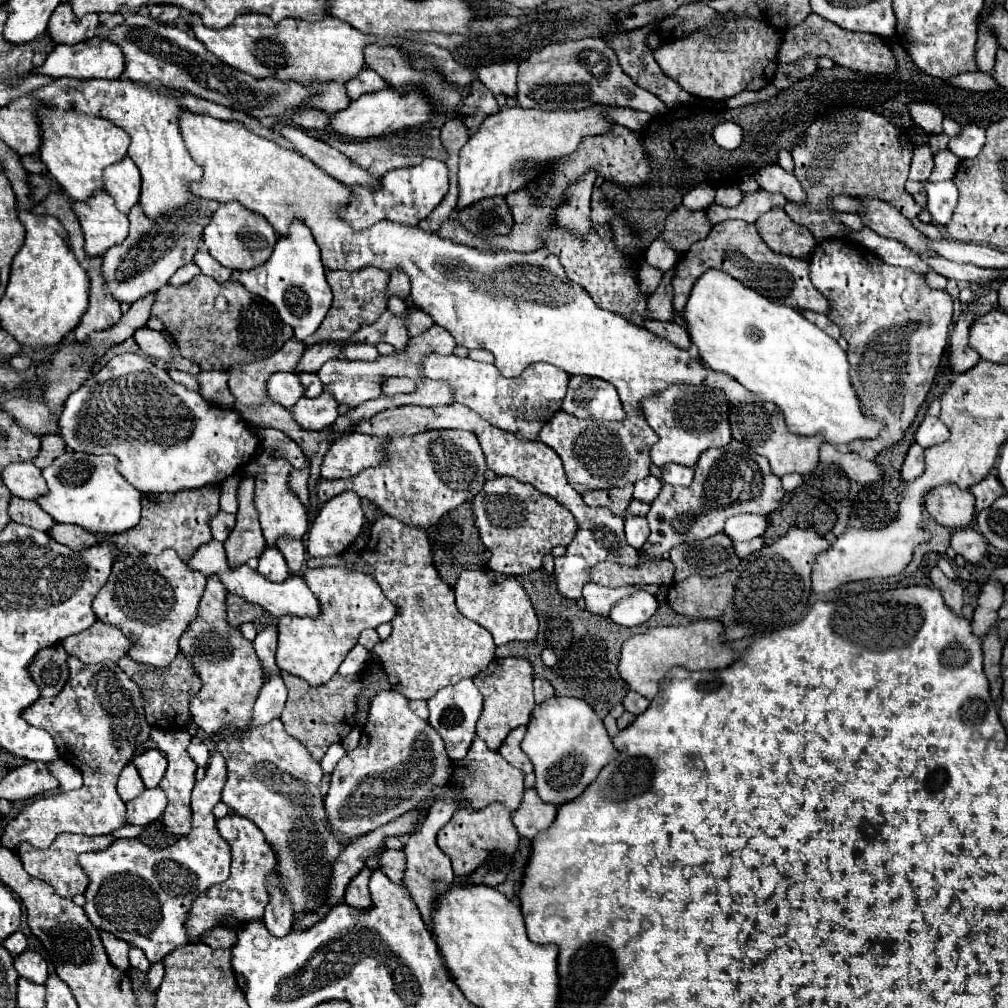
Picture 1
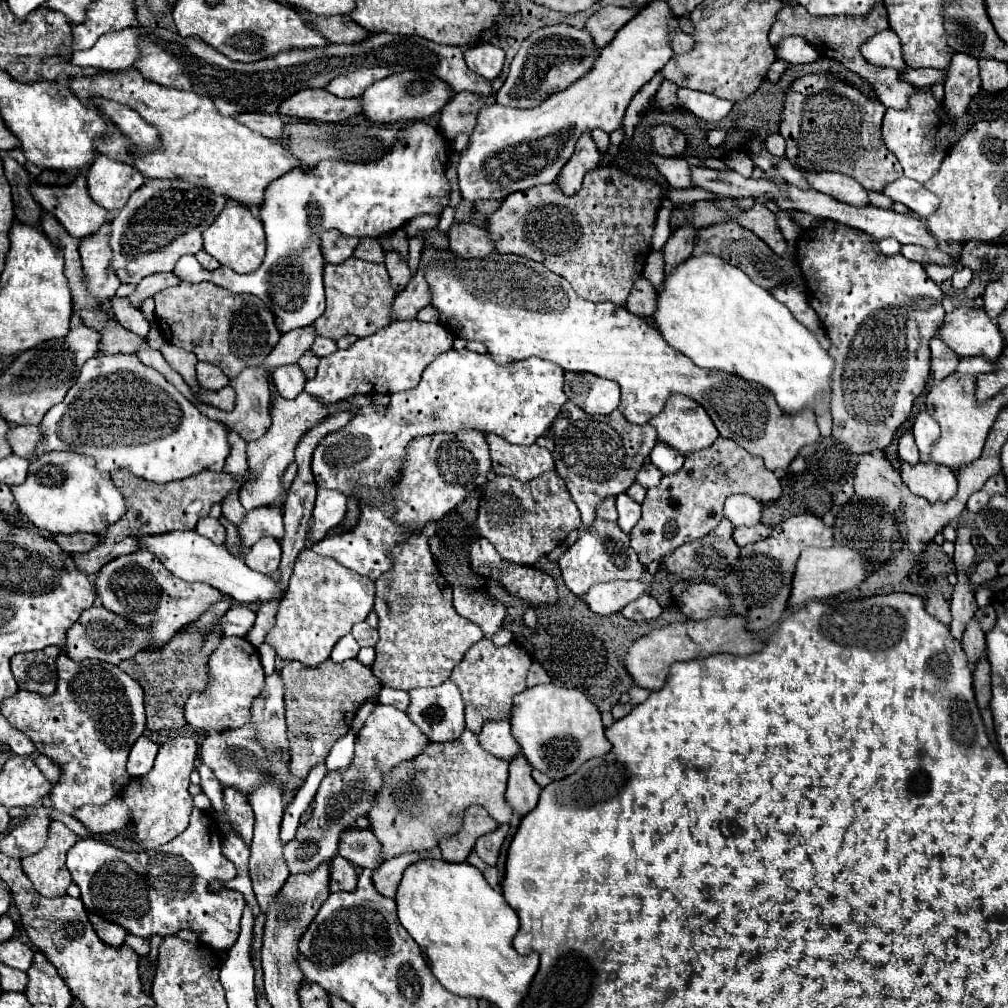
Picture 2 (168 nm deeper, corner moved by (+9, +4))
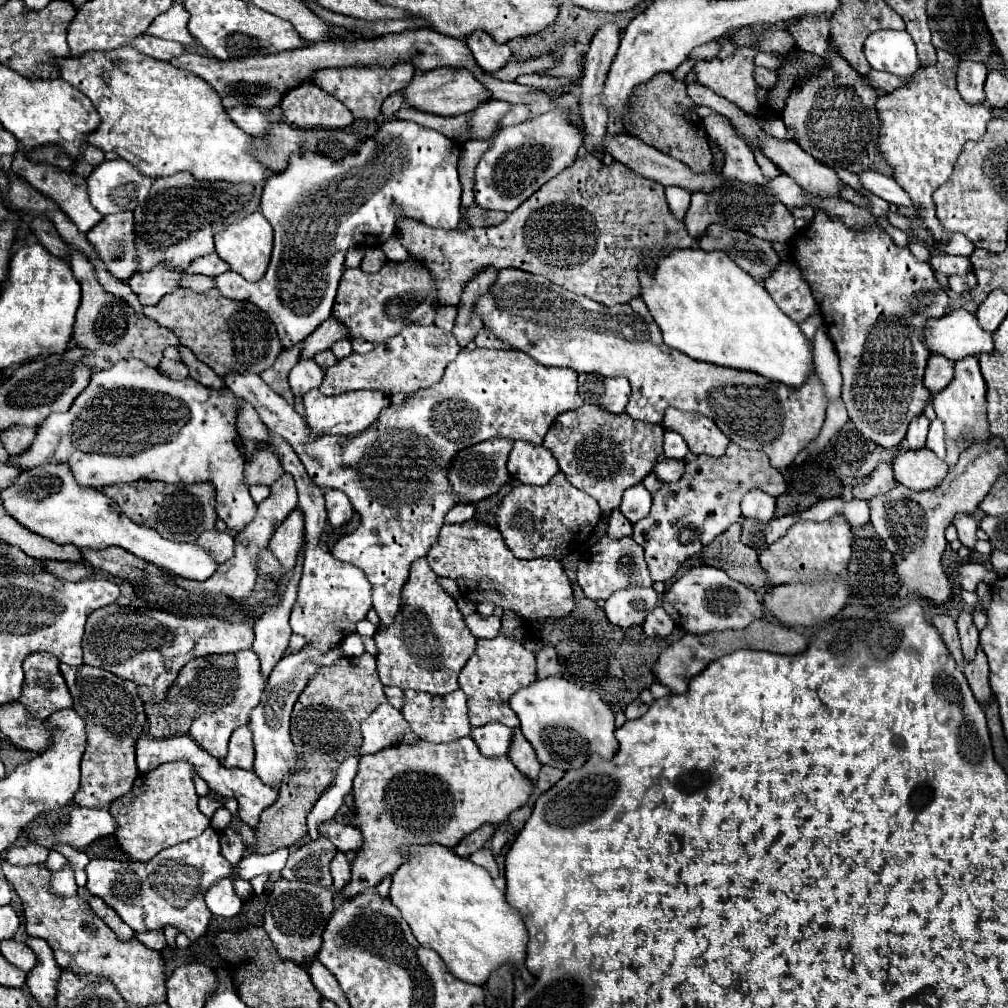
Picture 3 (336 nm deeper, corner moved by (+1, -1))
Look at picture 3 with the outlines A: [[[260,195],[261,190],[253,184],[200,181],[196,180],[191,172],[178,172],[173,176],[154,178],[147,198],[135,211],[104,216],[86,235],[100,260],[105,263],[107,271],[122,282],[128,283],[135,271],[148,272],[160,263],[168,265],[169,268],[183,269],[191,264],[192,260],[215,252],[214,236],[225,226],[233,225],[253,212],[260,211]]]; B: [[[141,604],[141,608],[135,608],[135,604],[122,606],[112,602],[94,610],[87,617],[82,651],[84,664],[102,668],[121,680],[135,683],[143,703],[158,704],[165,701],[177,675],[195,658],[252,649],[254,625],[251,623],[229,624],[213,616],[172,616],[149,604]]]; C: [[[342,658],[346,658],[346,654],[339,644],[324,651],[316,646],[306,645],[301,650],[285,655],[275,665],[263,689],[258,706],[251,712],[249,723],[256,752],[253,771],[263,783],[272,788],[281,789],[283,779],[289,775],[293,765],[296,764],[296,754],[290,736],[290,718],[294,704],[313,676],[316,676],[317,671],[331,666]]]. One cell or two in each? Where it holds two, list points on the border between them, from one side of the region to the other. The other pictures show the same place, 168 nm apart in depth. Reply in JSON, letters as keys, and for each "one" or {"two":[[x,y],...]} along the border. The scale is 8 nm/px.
{"A":{"two":[[134,211],[133,225],[135,232],[134,244],[137,252],[137,270]]},"B":"one","C":"one"}

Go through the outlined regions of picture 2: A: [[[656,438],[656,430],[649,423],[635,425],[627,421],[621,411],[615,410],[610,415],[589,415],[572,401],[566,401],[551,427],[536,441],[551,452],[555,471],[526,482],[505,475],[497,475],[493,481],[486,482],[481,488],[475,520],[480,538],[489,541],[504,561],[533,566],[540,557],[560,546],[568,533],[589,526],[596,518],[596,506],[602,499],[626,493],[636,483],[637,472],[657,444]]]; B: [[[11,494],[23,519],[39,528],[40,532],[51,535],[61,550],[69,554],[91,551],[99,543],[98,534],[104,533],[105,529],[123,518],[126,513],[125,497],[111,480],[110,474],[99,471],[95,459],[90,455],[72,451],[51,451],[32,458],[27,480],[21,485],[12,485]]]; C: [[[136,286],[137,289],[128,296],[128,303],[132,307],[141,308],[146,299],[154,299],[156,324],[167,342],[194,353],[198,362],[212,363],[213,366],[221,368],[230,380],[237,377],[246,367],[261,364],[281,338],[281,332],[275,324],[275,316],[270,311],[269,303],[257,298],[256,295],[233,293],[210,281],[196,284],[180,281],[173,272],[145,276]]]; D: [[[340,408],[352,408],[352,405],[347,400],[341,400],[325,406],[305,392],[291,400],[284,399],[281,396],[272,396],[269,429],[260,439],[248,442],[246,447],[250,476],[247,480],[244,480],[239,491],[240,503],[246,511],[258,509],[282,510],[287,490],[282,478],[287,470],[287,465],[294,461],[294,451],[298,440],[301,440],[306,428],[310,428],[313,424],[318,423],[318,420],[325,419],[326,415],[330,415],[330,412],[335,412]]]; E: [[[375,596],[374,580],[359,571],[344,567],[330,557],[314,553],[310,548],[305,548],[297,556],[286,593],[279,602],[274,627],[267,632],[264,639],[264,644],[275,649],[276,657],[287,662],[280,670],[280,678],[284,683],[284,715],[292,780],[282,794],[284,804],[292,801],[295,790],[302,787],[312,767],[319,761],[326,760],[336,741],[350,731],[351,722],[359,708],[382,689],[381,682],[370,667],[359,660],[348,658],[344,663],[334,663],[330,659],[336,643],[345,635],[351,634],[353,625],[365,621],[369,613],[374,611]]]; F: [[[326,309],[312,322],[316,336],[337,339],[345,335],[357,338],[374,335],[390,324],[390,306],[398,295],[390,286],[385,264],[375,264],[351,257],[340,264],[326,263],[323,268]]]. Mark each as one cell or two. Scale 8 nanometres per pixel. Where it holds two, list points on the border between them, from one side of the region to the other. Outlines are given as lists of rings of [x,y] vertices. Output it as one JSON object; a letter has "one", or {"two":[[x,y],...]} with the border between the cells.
{"A":{"two":[[555,471],[564,482],[583,526]]},"B":{"two":[[51,535],[58,532],[70,533],[77,531],[93,532],[97,535]]},"C":{"two":[[180,282],[159,290],[151,297]]},"D":"one","E":{"two":[[329,659],[327,658],[314,667],[305,666],[296,660],[289,660],[287,662]]},"F":"one"}

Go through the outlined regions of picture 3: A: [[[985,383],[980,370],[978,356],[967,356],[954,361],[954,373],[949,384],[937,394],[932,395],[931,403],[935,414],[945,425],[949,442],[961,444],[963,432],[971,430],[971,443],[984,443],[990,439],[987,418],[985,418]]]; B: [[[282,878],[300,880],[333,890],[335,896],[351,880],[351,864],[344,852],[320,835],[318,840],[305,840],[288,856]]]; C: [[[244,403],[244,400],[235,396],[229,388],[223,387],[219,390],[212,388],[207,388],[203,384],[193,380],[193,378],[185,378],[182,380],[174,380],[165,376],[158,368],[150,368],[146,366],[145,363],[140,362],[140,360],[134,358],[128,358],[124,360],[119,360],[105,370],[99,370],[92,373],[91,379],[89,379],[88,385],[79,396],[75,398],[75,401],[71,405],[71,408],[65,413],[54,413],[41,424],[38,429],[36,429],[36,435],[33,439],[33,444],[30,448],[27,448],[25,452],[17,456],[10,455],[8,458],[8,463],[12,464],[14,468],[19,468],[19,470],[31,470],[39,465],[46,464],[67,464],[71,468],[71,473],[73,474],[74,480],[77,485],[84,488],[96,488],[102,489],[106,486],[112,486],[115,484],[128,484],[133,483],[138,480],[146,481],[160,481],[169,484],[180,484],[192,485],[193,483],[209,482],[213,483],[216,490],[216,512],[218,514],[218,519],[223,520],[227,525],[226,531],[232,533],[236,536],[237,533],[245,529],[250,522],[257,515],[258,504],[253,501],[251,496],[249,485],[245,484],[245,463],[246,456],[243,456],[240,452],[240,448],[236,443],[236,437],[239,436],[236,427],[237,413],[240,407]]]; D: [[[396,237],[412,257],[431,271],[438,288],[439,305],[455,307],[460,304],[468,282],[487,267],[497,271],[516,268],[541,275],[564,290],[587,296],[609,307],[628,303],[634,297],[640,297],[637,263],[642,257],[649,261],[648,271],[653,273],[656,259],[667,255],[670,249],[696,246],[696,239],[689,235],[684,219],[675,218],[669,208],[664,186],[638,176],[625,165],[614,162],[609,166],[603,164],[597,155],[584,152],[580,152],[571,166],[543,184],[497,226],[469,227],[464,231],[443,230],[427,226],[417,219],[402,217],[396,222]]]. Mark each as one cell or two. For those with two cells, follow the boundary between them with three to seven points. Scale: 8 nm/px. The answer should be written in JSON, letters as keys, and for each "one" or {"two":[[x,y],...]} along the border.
{"A":"one","B":{"two":[[337,850],[329,863],[332,889]]},"C":"one","D":"one"}

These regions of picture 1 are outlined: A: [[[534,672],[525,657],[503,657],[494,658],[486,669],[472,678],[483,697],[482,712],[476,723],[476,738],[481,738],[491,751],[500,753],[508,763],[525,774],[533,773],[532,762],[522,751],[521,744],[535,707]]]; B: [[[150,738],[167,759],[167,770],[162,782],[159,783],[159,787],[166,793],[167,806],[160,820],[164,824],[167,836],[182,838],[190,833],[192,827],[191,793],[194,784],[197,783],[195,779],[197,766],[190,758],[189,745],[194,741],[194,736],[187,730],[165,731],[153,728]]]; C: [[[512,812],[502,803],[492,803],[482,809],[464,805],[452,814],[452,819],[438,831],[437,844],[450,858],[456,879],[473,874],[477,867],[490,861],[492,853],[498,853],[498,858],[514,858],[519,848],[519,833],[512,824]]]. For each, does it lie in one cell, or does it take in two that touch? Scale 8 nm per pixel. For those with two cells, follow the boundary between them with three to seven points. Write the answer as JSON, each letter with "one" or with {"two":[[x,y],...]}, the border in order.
{"A":{"two":[[526,726],[521,725],[514,728],[503,739],[497,751]]},"B":"one","C":"one"}

